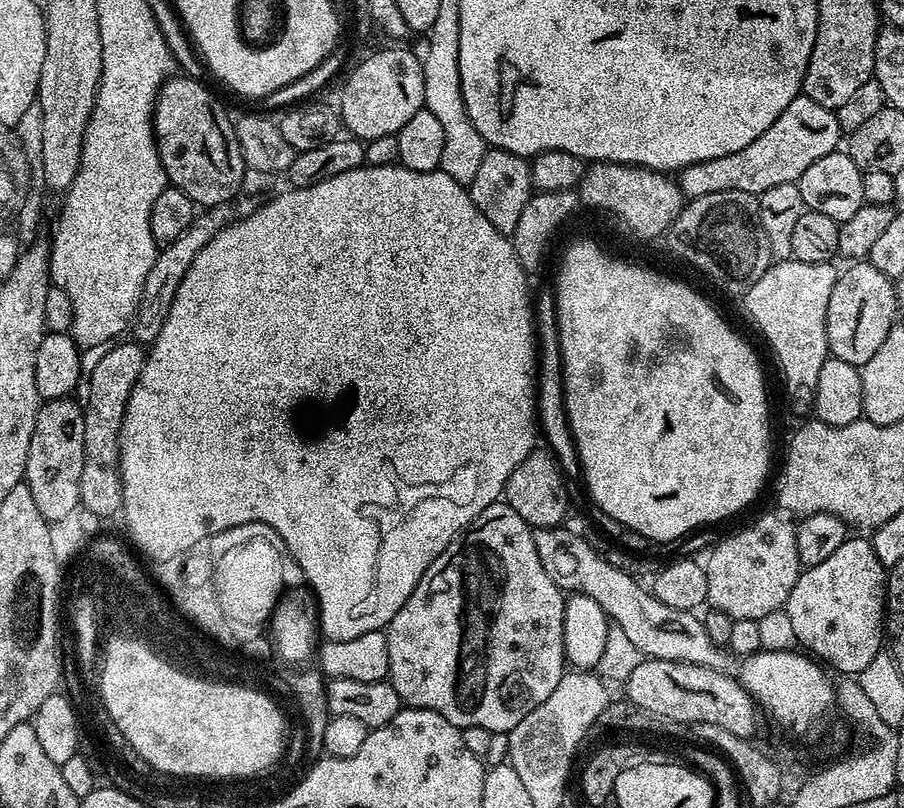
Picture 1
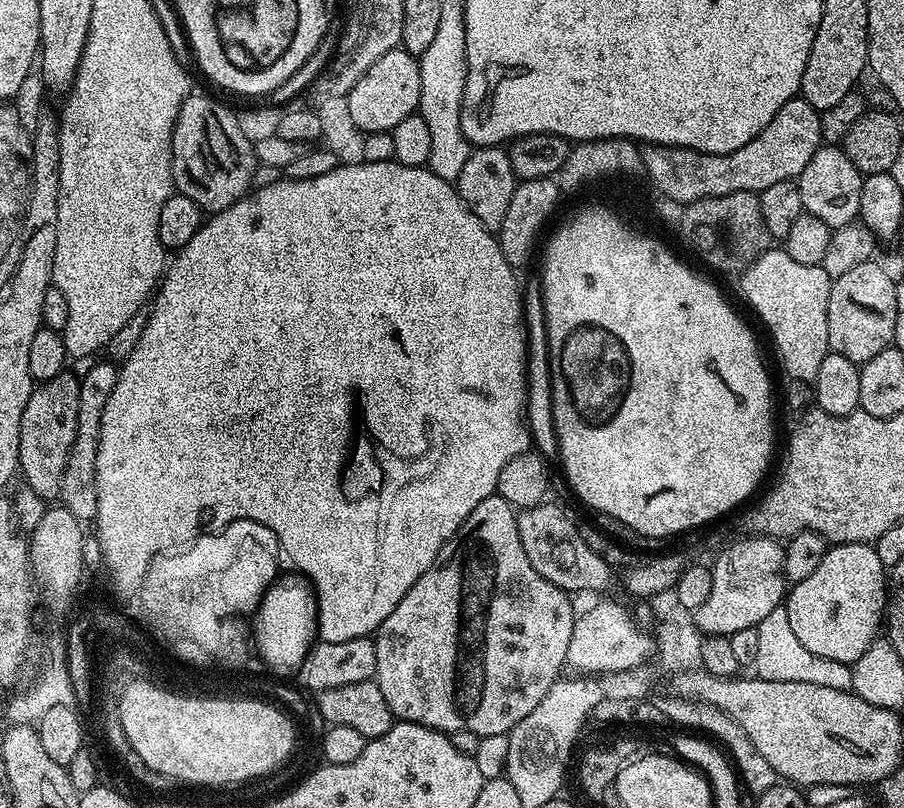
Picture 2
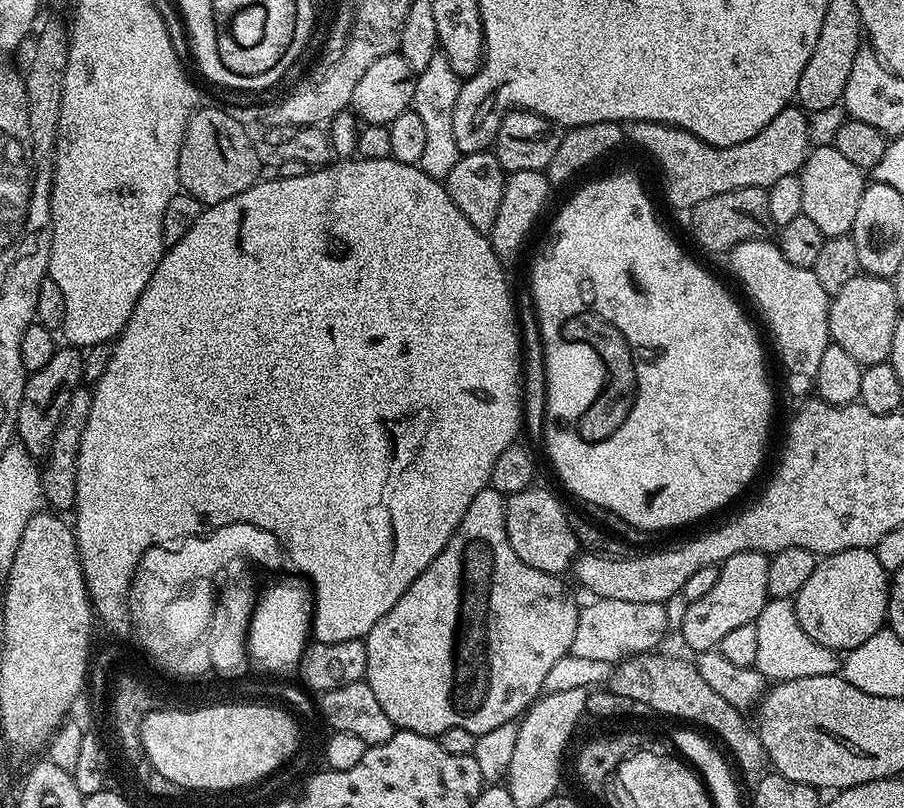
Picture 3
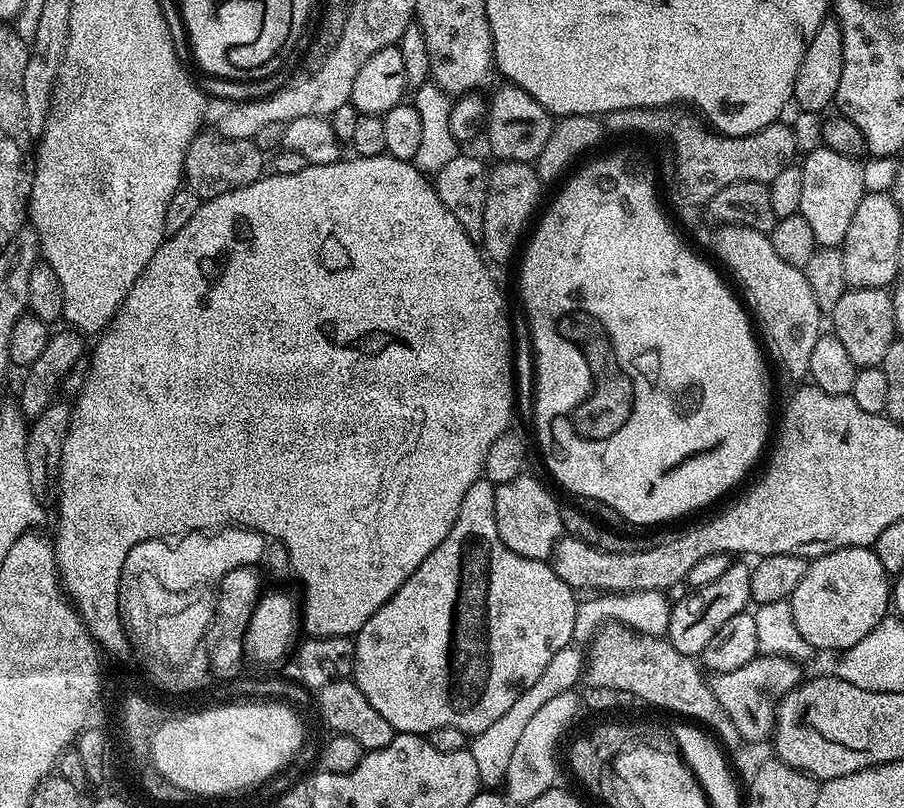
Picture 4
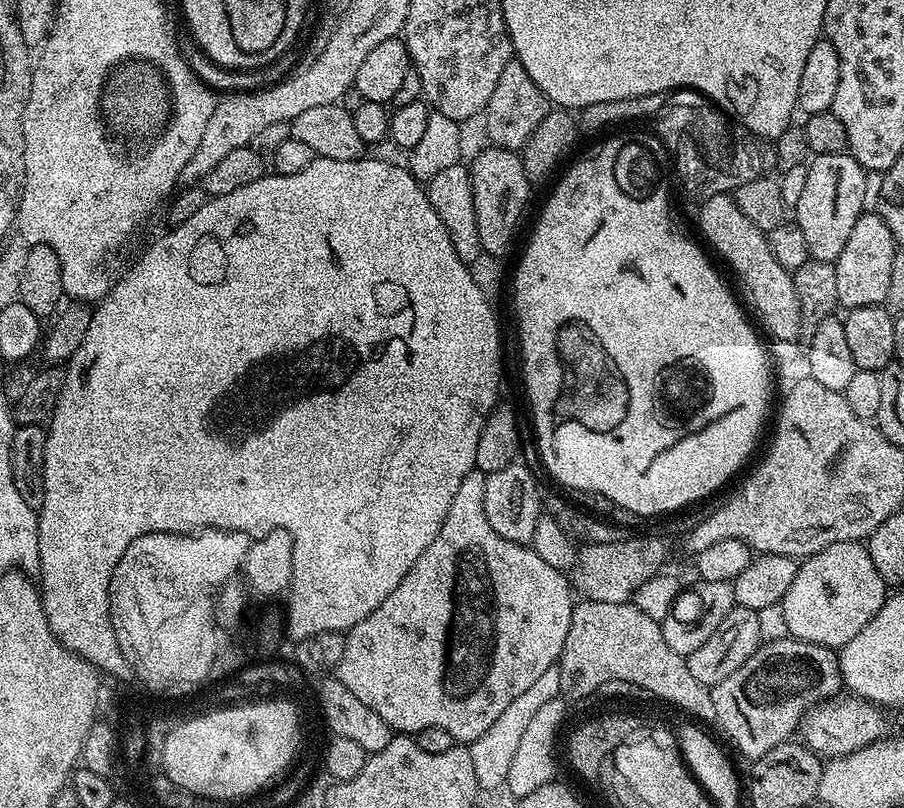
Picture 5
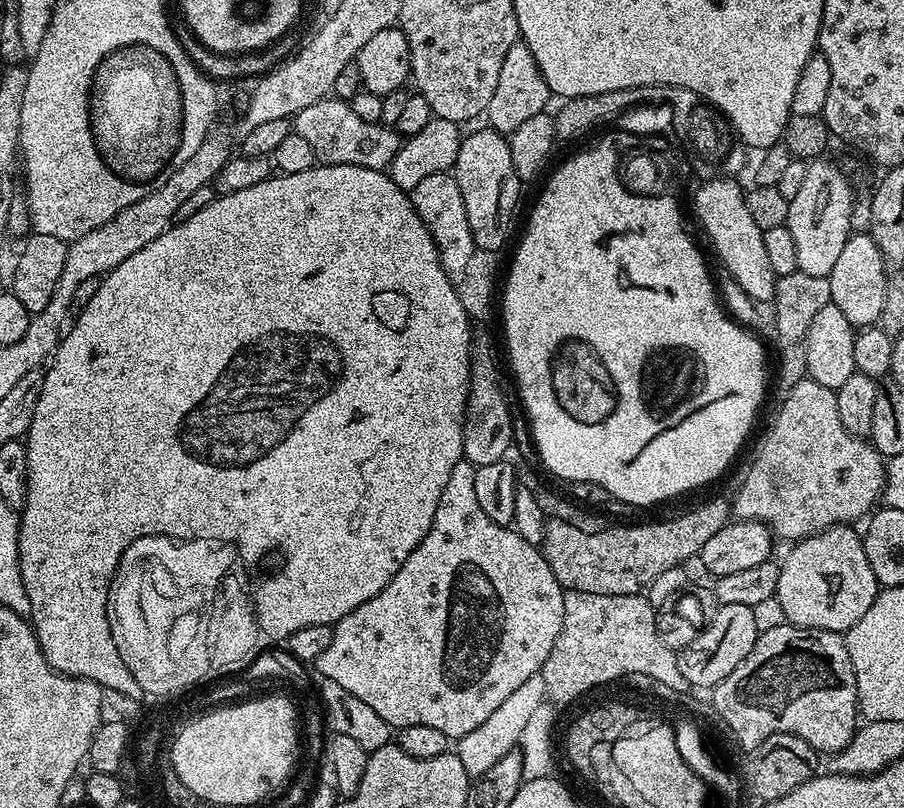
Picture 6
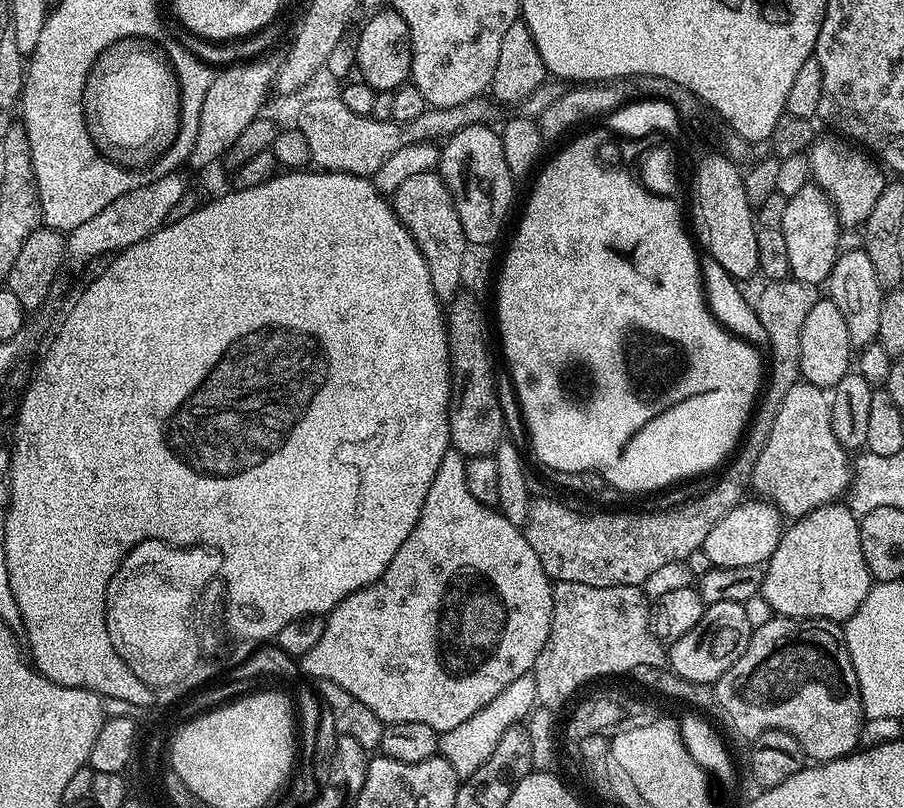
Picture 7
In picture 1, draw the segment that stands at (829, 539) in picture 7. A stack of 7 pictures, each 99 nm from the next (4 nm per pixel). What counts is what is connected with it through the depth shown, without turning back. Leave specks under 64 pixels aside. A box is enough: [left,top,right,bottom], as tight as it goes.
[786,539,886,677]

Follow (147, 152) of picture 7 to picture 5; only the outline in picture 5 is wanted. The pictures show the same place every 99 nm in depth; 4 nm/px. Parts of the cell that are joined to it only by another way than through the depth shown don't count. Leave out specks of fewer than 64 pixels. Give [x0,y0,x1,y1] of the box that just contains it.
[100,60,172,136]

